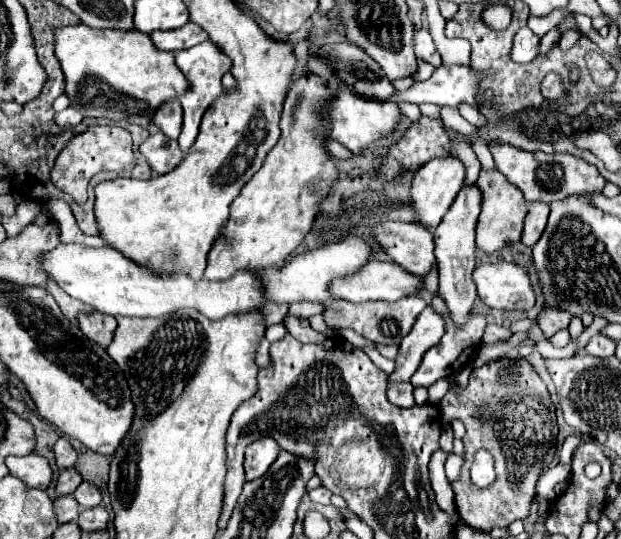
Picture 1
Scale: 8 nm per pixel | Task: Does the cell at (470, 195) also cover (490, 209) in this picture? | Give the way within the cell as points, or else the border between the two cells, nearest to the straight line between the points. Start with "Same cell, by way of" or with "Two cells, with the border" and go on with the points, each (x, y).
Two cells, with the border (476, 249), (476, 225), (479, 219), (479, 214), (481, 213), (481, 204), (483, 203), (483, 195), (477, 183)

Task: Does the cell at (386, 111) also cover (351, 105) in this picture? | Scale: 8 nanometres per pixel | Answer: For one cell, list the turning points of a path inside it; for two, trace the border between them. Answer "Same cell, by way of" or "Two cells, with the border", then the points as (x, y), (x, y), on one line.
Same cell, by way of (370, 110)

